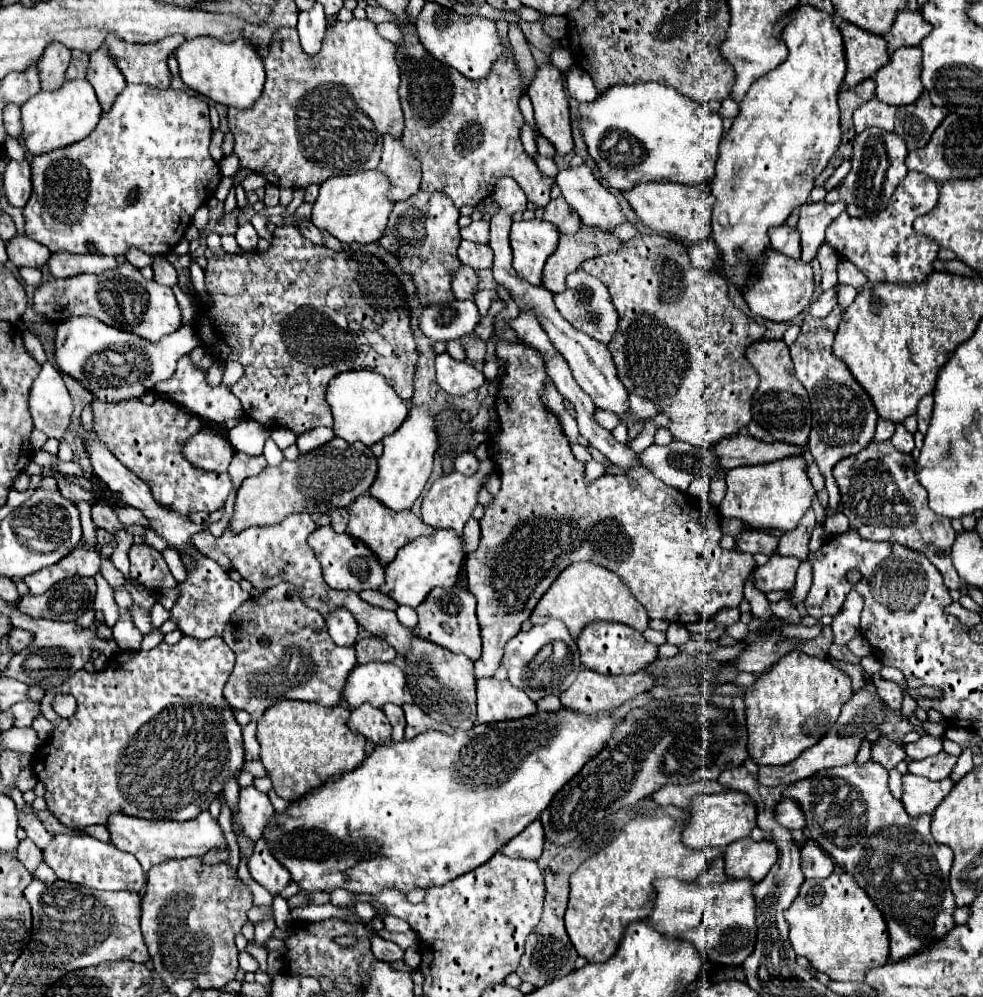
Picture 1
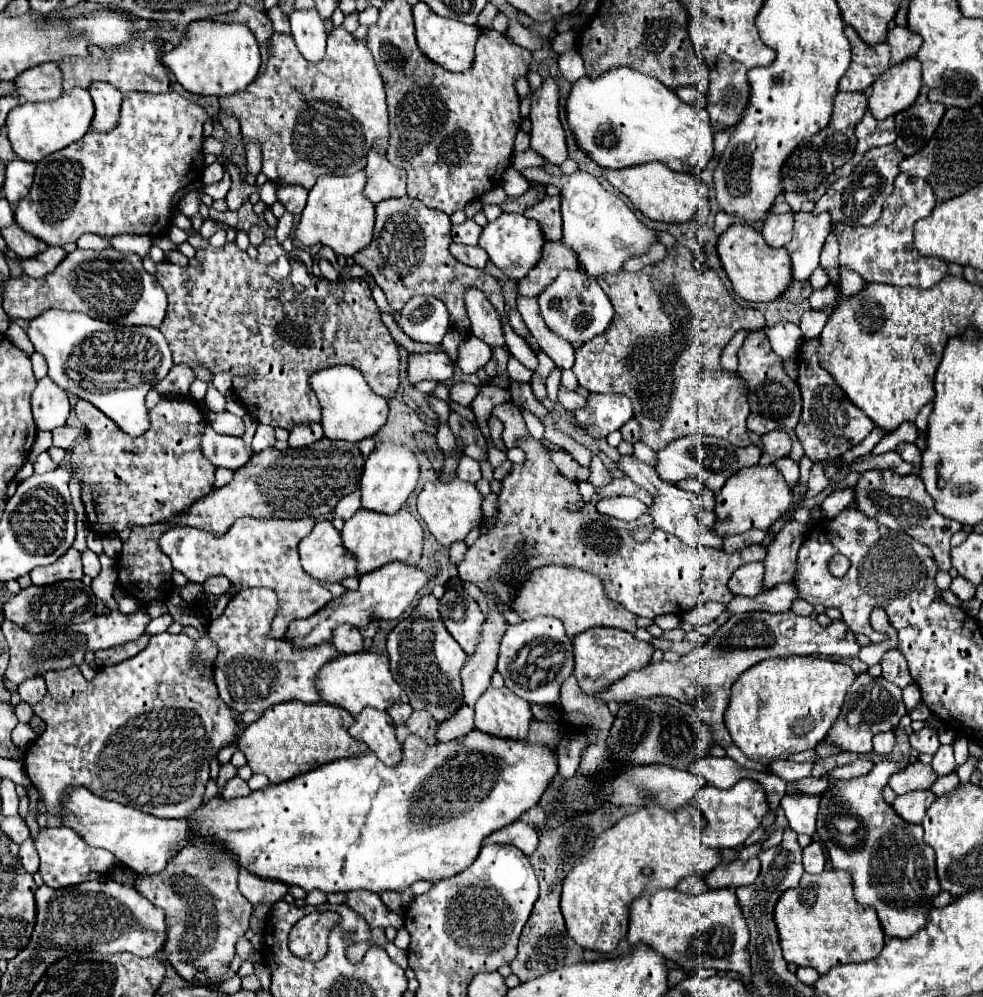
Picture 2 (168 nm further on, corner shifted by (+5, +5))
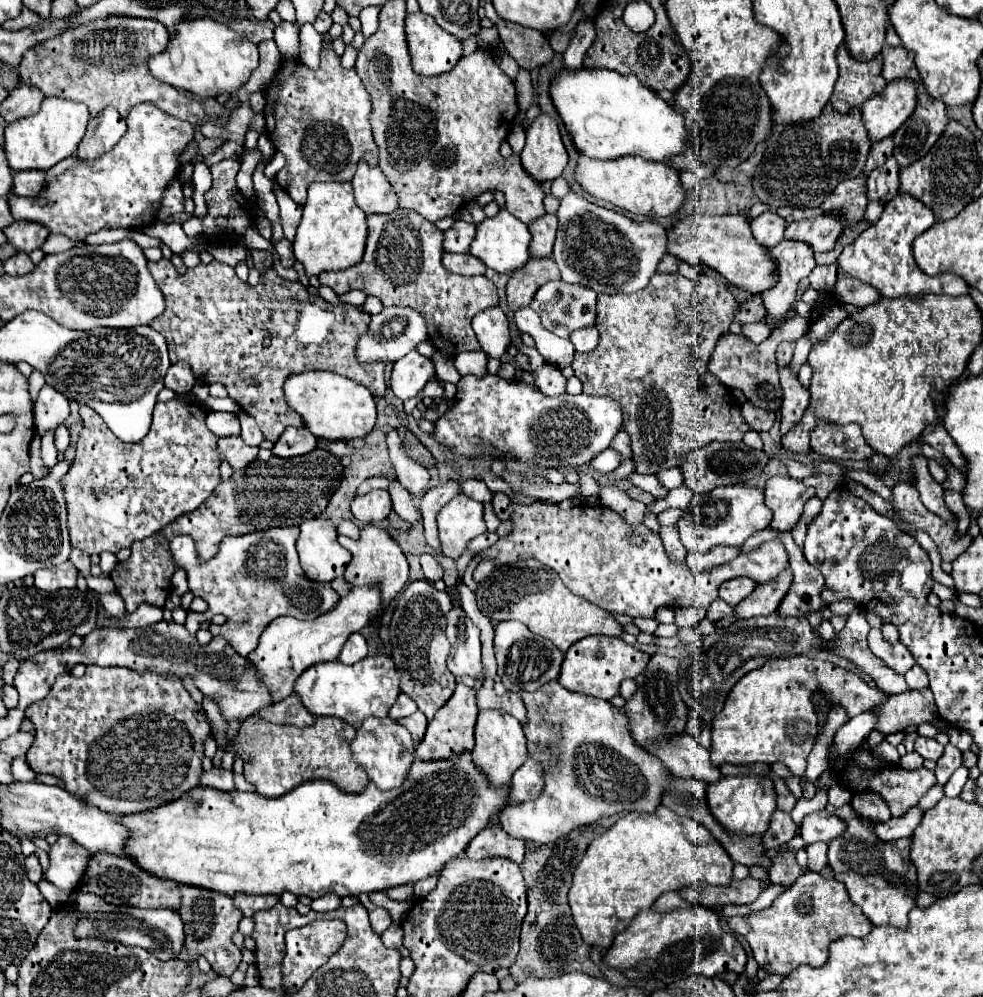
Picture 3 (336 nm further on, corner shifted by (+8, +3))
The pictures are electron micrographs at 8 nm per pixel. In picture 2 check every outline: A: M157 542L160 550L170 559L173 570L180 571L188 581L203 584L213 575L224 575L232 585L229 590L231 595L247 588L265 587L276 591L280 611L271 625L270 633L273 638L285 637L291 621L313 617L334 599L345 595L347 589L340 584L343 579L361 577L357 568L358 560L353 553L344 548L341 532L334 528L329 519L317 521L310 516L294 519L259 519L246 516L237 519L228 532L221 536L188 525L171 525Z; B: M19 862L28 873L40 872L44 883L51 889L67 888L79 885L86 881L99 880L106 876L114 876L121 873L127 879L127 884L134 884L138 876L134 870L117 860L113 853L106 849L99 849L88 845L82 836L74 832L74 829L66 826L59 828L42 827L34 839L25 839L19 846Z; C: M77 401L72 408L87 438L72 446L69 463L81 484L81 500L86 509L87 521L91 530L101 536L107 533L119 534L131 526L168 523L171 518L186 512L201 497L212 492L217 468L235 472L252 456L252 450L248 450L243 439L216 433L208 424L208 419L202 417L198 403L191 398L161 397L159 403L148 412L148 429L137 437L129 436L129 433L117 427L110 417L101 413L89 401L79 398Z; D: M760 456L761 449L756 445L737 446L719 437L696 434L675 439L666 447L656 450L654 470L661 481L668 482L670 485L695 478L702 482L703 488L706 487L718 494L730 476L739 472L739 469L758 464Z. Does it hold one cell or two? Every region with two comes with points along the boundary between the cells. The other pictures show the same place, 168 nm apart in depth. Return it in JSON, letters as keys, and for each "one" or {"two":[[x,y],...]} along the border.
{"A":{"two":[[315,520],[311,530],[298,543],[300,564],[306,572],[322,582],[339,583]]},"B":{"two":[[33,839],[32,842],[38,856],[39,870]]},"C":{"two":[[207,423],[201,432],[199,447],[201,453],[217,467]]},"D":"one"}

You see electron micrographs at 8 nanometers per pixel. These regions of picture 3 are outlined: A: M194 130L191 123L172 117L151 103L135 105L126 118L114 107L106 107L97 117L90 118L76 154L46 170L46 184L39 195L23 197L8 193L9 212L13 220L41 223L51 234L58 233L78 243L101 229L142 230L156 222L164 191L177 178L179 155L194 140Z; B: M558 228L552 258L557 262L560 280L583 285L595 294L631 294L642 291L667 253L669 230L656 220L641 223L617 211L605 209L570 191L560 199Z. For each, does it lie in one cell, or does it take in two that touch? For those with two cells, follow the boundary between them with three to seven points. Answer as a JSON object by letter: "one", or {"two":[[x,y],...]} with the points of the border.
{"A":{"two":[[124,118],[126,130],[107,152],[89,161],[75,155]]},"B":"one"}

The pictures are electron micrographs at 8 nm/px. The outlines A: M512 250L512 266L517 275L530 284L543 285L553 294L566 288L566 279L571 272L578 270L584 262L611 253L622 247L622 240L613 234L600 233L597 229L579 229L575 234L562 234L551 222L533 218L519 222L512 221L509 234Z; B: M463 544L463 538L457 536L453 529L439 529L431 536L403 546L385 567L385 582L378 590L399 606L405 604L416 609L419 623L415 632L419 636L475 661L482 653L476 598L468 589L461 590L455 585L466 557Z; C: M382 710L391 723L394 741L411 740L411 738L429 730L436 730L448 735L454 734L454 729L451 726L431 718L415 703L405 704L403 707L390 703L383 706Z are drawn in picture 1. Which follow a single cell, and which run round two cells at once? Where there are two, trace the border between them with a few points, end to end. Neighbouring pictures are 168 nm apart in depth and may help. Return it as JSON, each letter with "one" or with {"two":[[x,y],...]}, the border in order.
{"A":{"two":[[560,235],[556,248],[548,256],[542,268],[542,284]]},"B":{"two":[[454,585],[448,587],[436,586],[415,608]]},"C":{"two":[[402,707],[405,718],[404,738]]}}

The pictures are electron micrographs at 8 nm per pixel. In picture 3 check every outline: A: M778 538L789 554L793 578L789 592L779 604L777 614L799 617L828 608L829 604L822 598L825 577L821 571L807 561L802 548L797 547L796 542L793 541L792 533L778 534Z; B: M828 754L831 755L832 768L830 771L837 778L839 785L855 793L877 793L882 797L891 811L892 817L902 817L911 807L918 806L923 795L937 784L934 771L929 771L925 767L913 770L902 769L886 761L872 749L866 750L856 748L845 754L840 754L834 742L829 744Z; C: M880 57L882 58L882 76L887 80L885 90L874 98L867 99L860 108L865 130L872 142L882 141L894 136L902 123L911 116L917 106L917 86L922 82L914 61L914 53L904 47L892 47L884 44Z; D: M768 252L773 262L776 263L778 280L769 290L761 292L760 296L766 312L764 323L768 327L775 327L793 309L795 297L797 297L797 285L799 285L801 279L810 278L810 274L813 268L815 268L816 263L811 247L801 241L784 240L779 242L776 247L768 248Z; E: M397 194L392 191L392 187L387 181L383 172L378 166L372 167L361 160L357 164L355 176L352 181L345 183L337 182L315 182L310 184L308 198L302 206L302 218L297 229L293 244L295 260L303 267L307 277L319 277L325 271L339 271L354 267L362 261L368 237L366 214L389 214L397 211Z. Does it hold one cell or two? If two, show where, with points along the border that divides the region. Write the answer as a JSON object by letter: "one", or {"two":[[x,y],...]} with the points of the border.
{"A":"one","B":"one","C":{"two":[[887,82],[897,78],[910,78],[917,84]]},"D":"one","E":{"two":[[350,181],[354,202],[366,213]]}}

